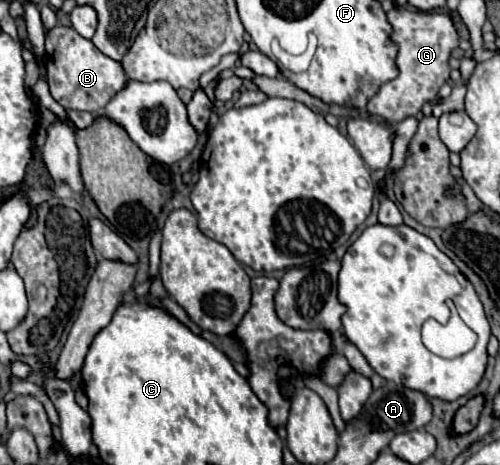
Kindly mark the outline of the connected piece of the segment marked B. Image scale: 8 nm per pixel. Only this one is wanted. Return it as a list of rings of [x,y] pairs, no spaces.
[[[55,26],[45,36],[45,64],[47,64],[47,82],[53,98],[63,108],[101,112],[103,106],[127,84],[123,66],[105,54],[101,54],[91,40],[79,36],[73,28]]]

